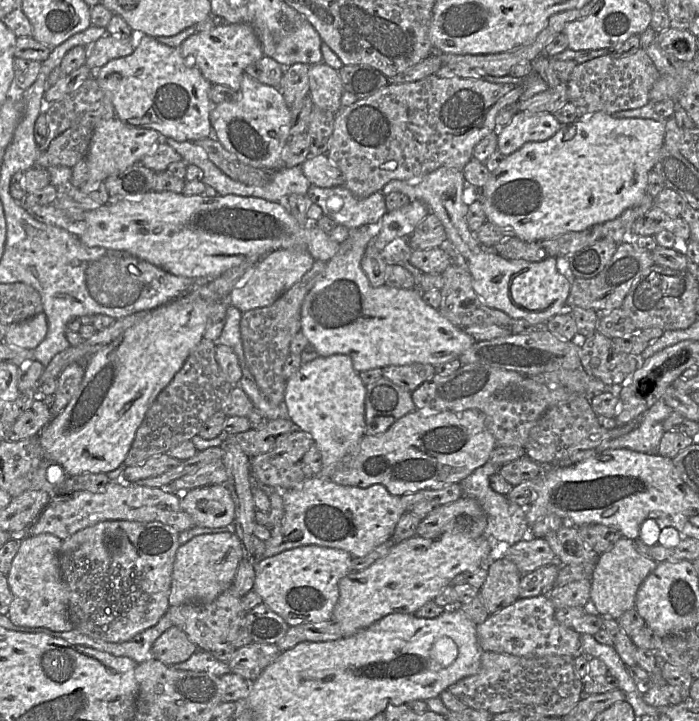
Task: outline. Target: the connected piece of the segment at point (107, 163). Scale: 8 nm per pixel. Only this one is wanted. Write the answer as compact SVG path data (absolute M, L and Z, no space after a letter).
M116 116L100 122L94 129L85 157L89 168L88 182L104 181L107 177L122 172L135 163L139 163L143 156L159 144L158 133L154 129L126 125Z

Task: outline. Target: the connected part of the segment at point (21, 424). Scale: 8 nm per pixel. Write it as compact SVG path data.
M39 395L32 406L15 421L7 434L7 440L16 442L37 436L51 419L51 410Z

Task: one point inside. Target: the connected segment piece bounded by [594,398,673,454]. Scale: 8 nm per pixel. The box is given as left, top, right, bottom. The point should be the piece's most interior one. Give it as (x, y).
(645, 438)

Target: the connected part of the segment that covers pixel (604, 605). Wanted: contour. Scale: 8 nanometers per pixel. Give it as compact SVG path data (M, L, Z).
M621 537L608 551L598 556L591 577L590 602L602 617L618 619L635 607L636 593L644 579L656 568L657 562L641 554L635 542Z

